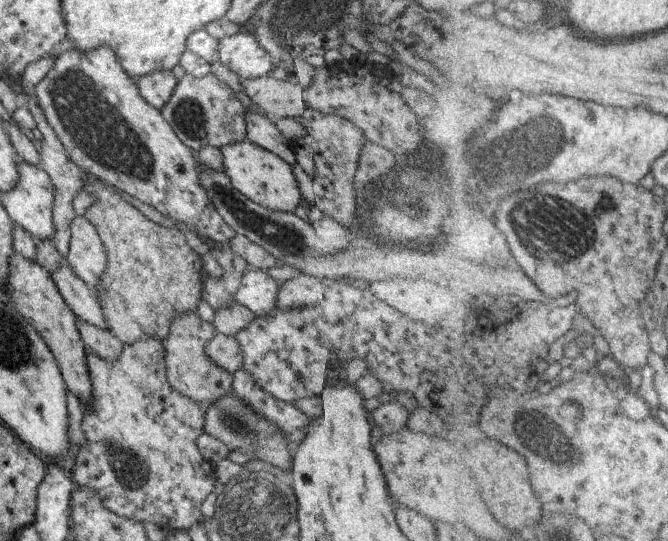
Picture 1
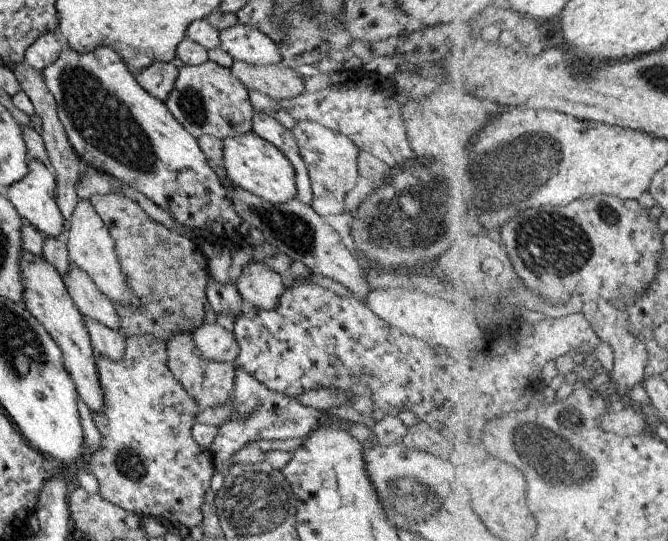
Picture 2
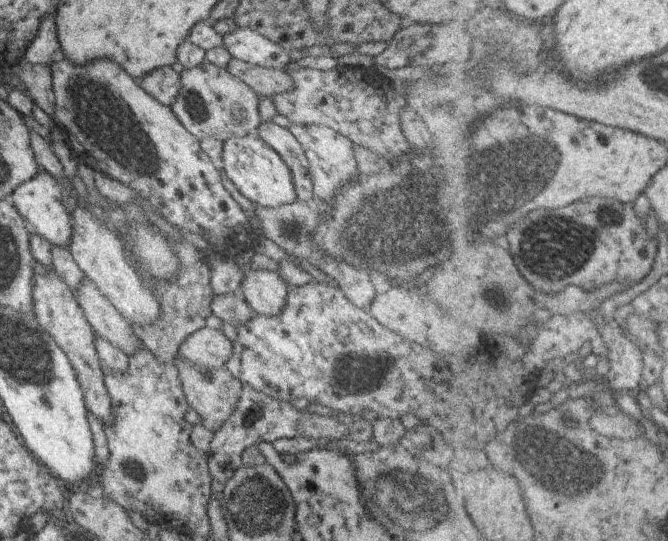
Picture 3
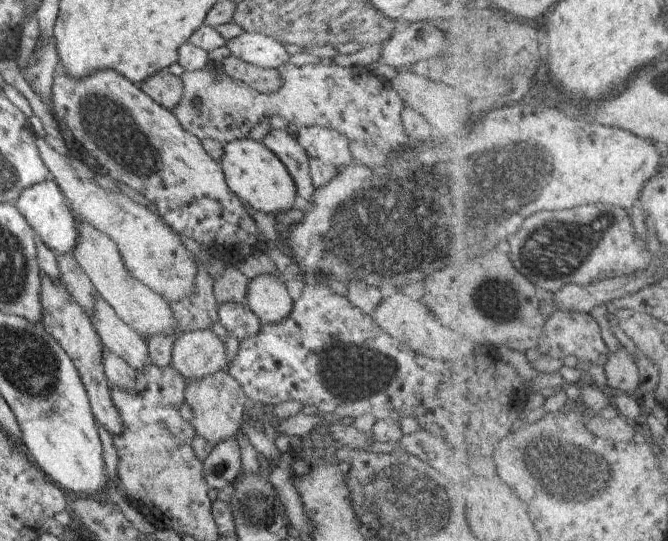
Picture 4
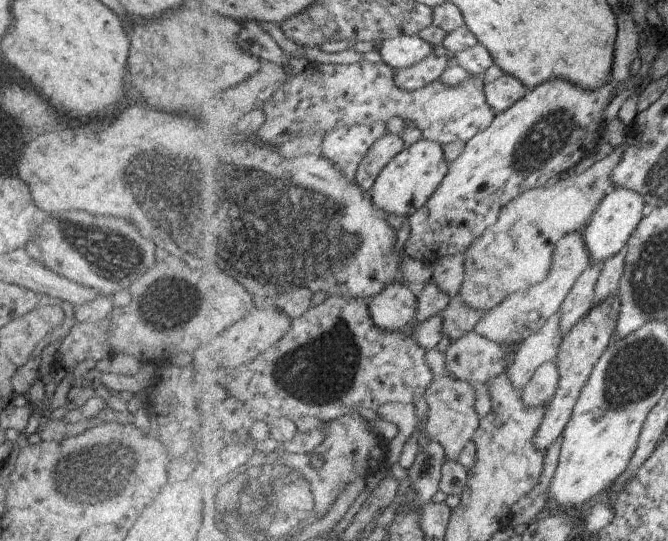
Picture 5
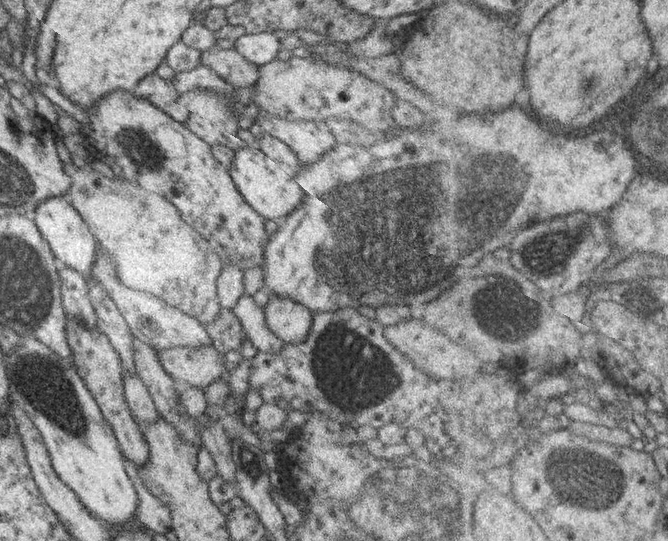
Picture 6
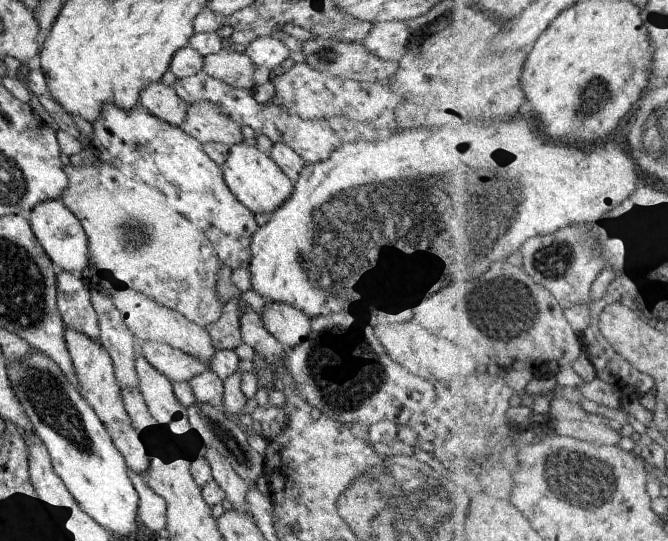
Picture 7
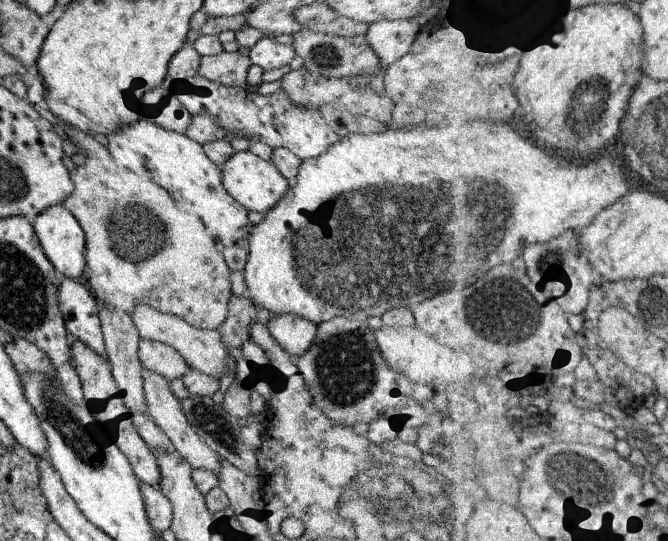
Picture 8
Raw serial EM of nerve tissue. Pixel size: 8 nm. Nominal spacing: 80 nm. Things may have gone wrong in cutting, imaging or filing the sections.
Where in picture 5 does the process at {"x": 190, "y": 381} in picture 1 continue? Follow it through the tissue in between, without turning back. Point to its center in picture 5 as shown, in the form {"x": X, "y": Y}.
{"x": 450, "y": 402}

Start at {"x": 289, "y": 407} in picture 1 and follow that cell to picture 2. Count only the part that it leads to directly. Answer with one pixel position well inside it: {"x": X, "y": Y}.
{"x": 260, "y": 414}

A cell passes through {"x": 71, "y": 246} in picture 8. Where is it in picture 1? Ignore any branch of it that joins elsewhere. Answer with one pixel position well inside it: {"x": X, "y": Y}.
{"x": 29, "y": 204}

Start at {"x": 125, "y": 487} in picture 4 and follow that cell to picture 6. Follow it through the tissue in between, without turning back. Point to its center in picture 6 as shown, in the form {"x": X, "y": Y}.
{"x": 171, "y": 473}

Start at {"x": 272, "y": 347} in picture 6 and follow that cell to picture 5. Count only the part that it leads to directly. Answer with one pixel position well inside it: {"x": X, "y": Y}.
{"x": 434, "y": 301}

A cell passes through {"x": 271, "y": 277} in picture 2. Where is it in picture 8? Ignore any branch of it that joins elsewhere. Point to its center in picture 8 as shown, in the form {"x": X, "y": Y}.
{"x": 294, "y": 334}

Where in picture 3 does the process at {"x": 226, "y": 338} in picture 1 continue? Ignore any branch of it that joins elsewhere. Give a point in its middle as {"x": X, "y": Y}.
{"x": 208, "y": 347}

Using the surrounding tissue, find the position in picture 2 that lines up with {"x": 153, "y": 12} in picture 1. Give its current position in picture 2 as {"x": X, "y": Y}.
{"x": 152, "y": 0}

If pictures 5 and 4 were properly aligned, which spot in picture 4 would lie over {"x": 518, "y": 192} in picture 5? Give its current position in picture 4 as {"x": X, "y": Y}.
{"x": 149, "y": 192}

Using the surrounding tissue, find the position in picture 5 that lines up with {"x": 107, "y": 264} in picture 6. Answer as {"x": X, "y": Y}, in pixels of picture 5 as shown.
{"x": 568, "y": 260}

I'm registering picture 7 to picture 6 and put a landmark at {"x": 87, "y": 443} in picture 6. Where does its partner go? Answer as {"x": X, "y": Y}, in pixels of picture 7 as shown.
{"x": 79, "y": 439}

